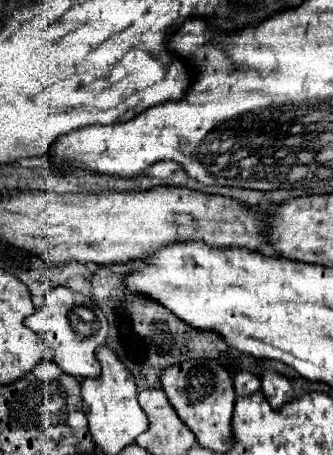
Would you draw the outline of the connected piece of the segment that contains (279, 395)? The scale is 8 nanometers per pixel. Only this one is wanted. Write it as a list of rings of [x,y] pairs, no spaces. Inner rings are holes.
[[[268,372],[262,376],[262,392],[268,398],[268,404],[272,408],[280,408],[294,398],[292,384],[276,372]]]

